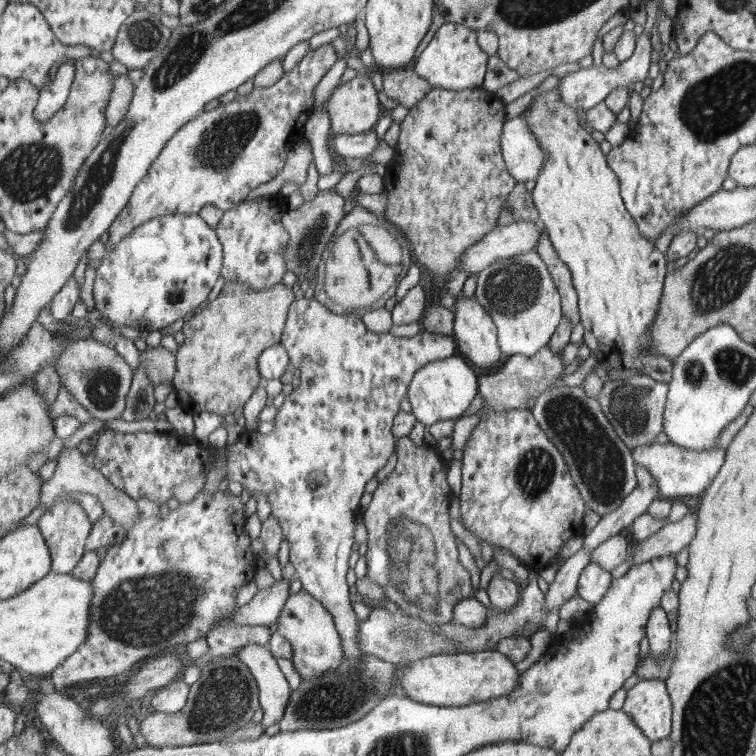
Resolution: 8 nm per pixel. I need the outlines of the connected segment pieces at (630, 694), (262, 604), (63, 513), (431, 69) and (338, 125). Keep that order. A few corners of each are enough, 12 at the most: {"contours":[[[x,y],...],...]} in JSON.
{"contours":[[[640,680],[621,710],[650,740],[670,734],[674,708],[664,681]],[[282,577],[239,607],[228,624],[270,626],[290,595]],[[62,500],[38,525],[55,573],[81,562],[92,522],[76,500]],[[445,22],[412,67],[435,87],[480,86],[476,31]],[[366,67],[336,86],[327,102],[334,134],[374,130],[380,118]]]}

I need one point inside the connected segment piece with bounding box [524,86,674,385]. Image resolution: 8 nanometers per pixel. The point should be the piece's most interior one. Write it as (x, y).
(617, 273)

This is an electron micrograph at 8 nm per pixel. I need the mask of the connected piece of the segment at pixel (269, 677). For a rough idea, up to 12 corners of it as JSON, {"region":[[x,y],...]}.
{"region":[[266,646],[235,655],[253,675],[262,728],[279,724],[290,701],[288,680]]}

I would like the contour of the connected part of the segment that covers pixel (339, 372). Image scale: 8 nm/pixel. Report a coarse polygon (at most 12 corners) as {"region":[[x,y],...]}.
{"region":[[315,298],[274,430],[227,445],[359,668],[362,496],[414,375],[450,335],[372,332]]}

